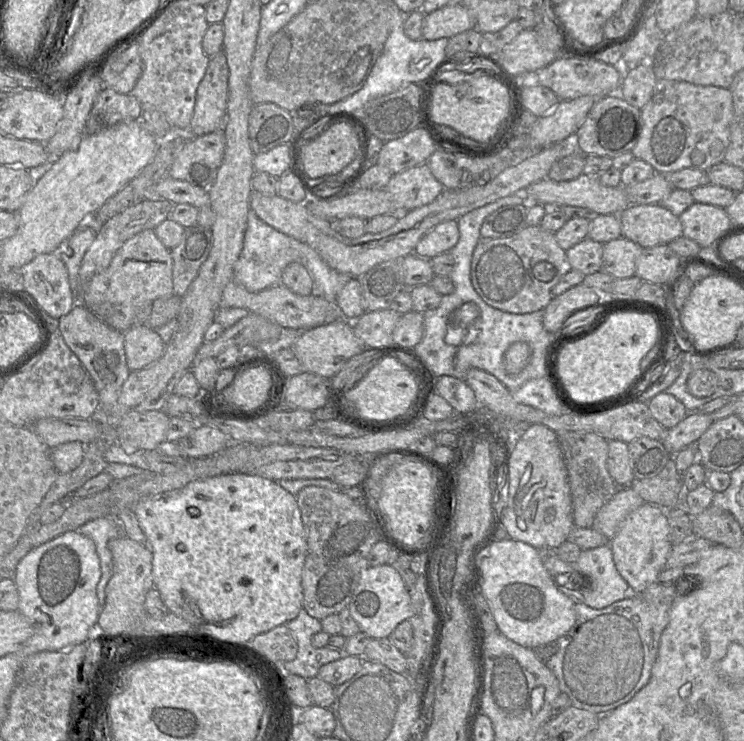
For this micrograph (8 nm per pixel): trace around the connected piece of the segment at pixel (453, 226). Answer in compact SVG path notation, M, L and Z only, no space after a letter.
M456 220L443 222L418 242L414 249L414 255L432 259L440 254L449 252L459 241L459 228Z

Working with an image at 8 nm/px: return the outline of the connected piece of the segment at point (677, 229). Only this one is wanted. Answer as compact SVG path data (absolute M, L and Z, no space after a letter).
M630 204L618 218L622 237L642 248L668 245L683 235L679 216L661 204Z

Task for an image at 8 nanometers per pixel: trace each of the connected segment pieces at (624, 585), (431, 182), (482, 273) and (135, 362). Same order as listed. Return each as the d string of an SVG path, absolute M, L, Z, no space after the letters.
M609 544L582 550L573 567L583 578L582 603L592 608L605 608L630 594L628 583L615 566Z
M426 163L394 174L383 189L397 203L397 213L428 205L445 190Z
M534 226L507 238L481 238L472 256L471 281L489 306L508 313L528 314L547 307L552 300L552 289L571 270L566 251L559 246L555 233Z
M139 324L124 332L126 362L130 371L143 369L158 360L166 343L152 328Z

